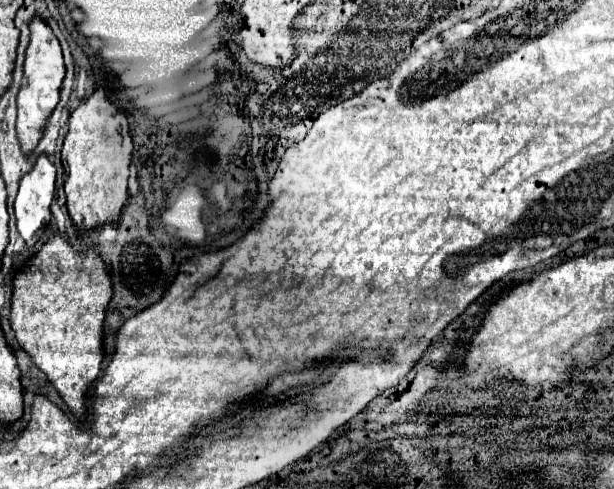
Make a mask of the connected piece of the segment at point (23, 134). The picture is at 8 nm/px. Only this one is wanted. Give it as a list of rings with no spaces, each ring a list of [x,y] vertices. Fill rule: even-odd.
[[[34,17],[30,21],[30,43],[26,49],[26,59],[24,59],[24,75],[22,75],[22,85],[16,97],[18,103],[18,121],[16,121],[16,131],[18,139],[22,143],[24,153],[30,153],[44,131],[46,119],[50,117],[52,109],[56,107],[60,99],[60,87],[64,79],[64,61],[62,61],[62,51],[56,35],[48,27],[48,23],[40,17]]]

